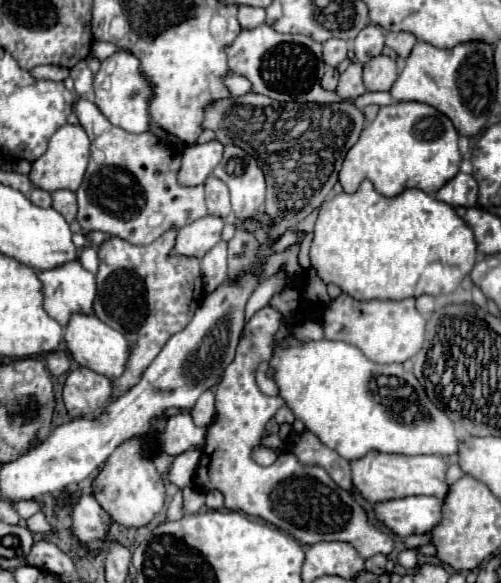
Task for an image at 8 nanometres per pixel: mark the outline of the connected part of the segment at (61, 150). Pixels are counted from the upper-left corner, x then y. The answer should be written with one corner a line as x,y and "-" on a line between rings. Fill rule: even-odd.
64,124
50,138
48,150
32,164
30,180
32,180
34,186
38,186
38,188
42,188
46,192
76,190
80,186
82,178
84,178
84,172
86,172
86,166
88,166
88,158
90,158
90,140
88,140
86,130
82,126

